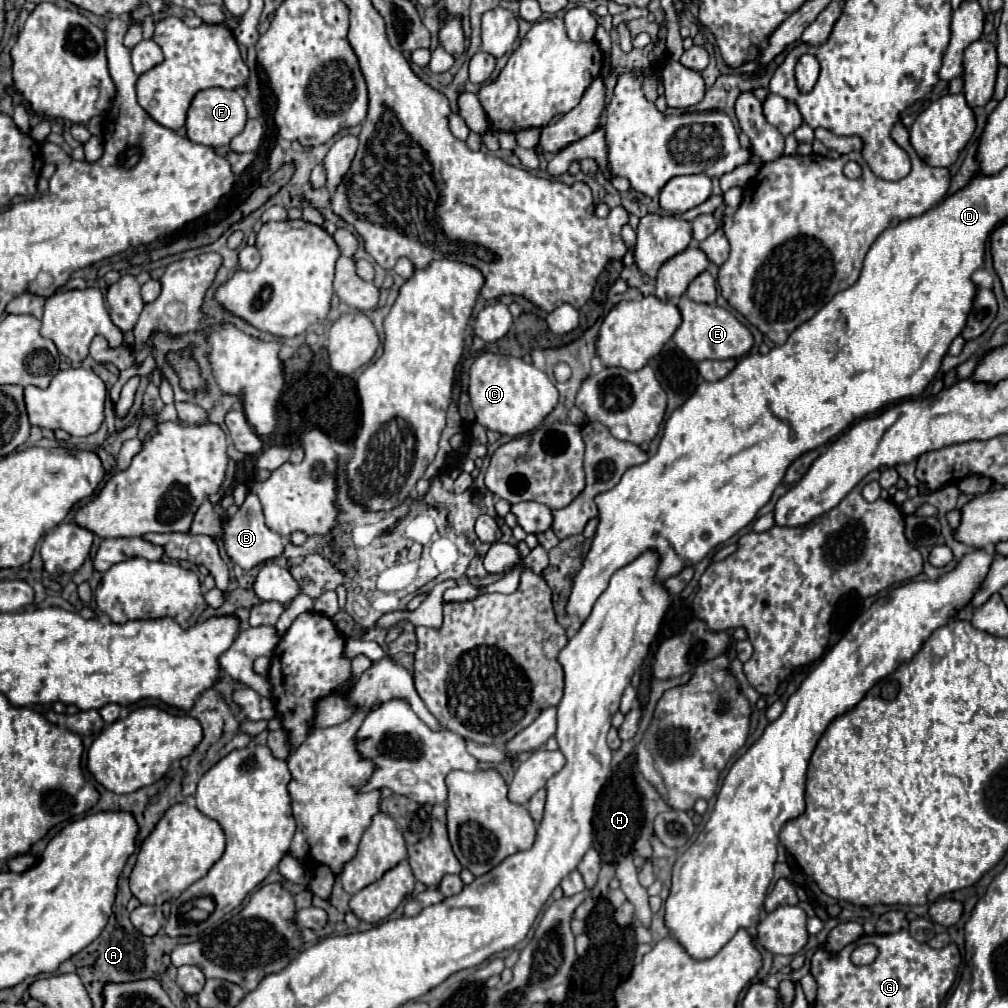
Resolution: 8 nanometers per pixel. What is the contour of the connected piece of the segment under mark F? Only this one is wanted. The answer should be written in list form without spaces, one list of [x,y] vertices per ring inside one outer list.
[[[208,88],[194,96],[188,118],[186,118],[186,130],[188,138],[196,144],[204,146],[228,146],[234,136],[238,136],[246,126],[246,106],[242,96],[236,90],[224,90],[224,88]]]

